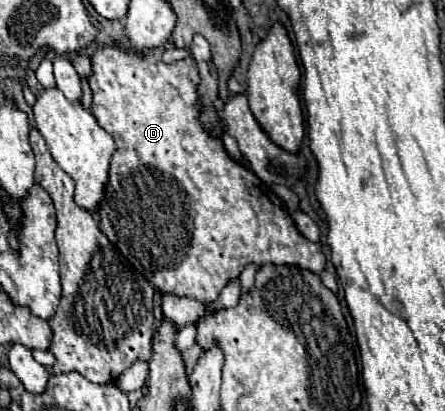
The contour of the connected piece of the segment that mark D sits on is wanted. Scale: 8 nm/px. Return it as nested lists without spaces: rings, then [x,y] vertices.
[[[104,47],[104,49],[98,49],[92,55],[92,65],[94,65],[94,75],[88,79],[88,83],[92,87],[92,95],[94,95],[92,115],[96,117],[98,125],[102,129],[106,129],[114,137],[116,147],[118,147],[116,153],[114,153],[114,157],[112,157],[112,163],[110,163],[110,181],[108,181],[108,187],[106,187],[106,195],[104,195],[104,201],[102,201],[96,217],[98,217],[98,223],[100,223],[100,229],[104,231],[104,235],[122,251],[122,255],[156,289],[160,289],[162,293],[166,291],[166,293],[176,293],[176,295],[188,295],[188,297],[198,299],[198,301],[208,301],[210,303],[210,301],[216,301],[218,295],[220,295],[220,291],[222,291],[222,287],[226,287],[228,281],[238,279],[238,275],[242,273],[242,269],[246,265],[250,265],[250,263],[254,263],[256,267],[270,265],[270,263],[274,263],[274,265],[300,265],[302,269],[308,269],[308,271],[312,271],[316,275],[320,275],[324,271],[326,257],[322,253],[320,243],[312,243],[304,235],[300,235],[300,231],[296,229],[296,225],[294,225],[288,209],[286,207],[282,209],[280,197],[276,197],[250,169],[246,169],[240,163],[236,163],[224,151],[222,139],[210,135],[210,131],[202,125],[202,121],[200,121],[200,95],[198,95],[200,75],[198,75],[198,69],[196,69],[196,61],[192,57],[180,59],[180,61],[176,61],[172,65],[166,65],[162,61],[150,65],[142,57],[130,55],[124,49],[120,49],[120,47]]]

